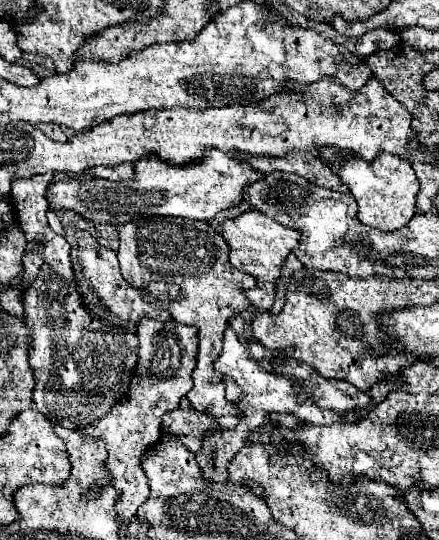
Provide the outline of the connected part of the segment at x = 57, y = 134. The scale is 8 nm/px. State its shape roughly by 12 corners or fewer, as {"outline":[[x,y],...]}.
{"outline":[[38,124],[48,138],[66,144],[68,138],[62,128],[50,124]]}

